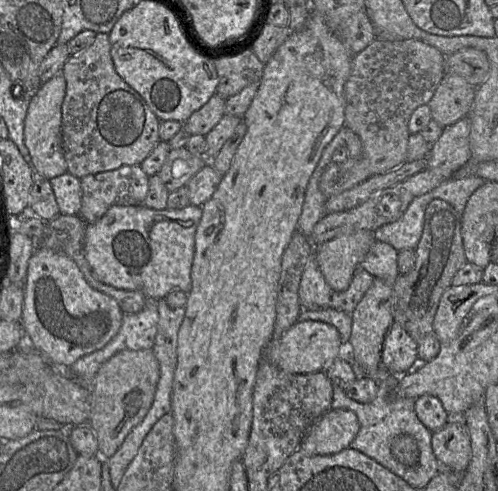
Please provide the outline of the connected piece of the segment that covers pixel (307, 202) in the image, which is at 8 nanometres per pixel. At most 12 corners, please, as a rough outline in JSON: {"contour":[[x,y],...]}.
{"contour":[[344,125],[324,148],[305,192],[297,230],[308,238],[327,213],[320,178],[336,148],[346,146]]}

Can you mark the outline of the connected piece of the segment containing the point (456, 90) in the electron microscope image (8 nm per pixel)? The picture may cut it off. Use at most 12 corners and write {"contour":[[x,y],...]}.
{"contour":[[445,73],[427,103],[444,128],[471,111],[476,88]]}

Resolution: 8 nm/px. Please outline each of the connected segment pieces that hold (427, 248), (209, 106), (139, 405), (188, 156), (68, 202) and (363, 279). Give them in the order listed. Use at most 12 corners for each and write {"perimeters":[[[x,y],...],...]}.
{"perimeters":[[[428,204],[414,268],[393,284],[394,322],[419,344],[467,262],[461,215]],[[215,93],[184,122],[190,134],[206,136],[225,114]],[[152,349],[120,351],[91,387],[89,425],[109,459],[153,403]],[[186,147],[170,149],[157,174],[171,192],[208,161]],[[69,172],[49,179],[61,214],[79,215],[80,179]],[[313,250],[299,285],[303,310],[352,314],[374,278],[358,266],[348,289],[326,281]]]}

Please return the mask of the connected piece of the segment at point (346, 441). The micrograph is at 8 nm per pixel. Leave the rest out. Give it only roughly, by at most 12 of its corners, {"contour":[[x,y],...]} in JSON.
{"contour":[[329,409],[311,424],[300,449],[313,455],[350,447],[353,411]]}

